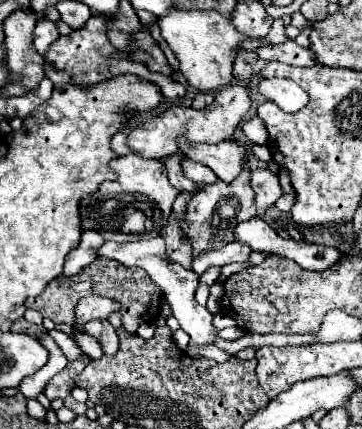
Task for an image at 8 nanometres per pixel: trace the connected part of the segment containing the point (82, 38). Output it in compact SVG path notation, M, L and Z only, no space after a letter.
M91 16L87 26L83 26L81 30L73 30L67 36L59 36L53 42L53 46L49 48L49 54L45 56L45 60L51 66L69 72L73 76L75 84L97 84L97 82L109 80L113 76L119 76L119 74L135 74L135 76L141 76L141 78L157 84L161 88L163 96L167 96L171 102L185 96L185 88L179 82L173 81L173 79L169 79L171 77L161 73L149 71L147 64L133 62L131 58L117 58L117 56L113 58L113 54L117 54L119 50L111 44L111 40L107 36L107 22L109 22L109 18L105 18L105 16Z

